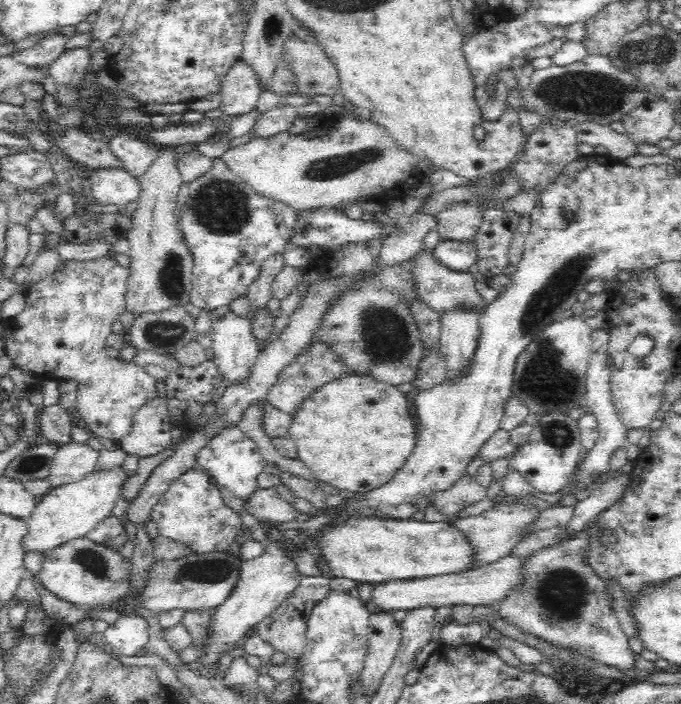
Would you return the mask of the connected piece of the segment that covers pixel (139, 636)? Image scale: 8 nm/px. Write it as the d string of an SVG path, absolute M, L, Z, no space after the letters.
M133 614L120 615L114 624L103 633L104 641L110 644L113 652L122 656L136 656L145 650L149 641L149 625L144 618L134 616Z

